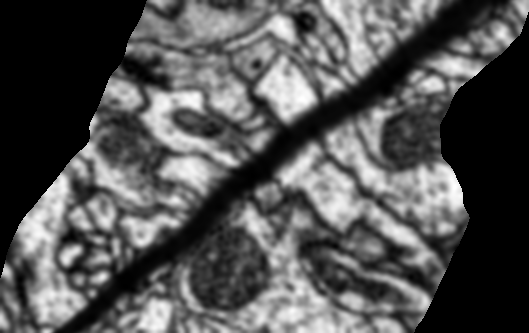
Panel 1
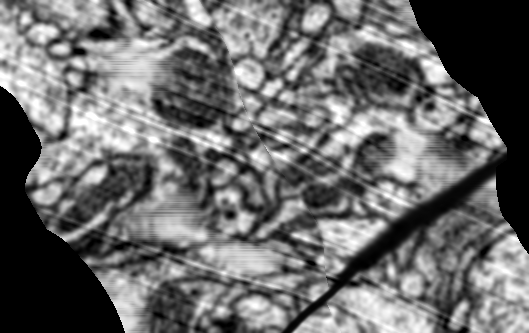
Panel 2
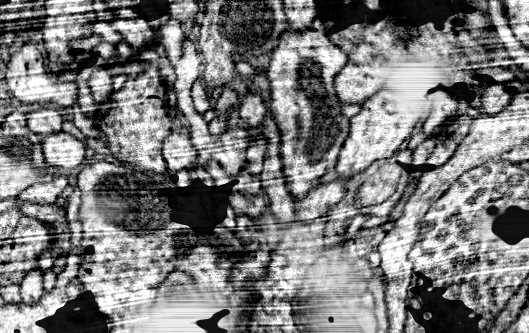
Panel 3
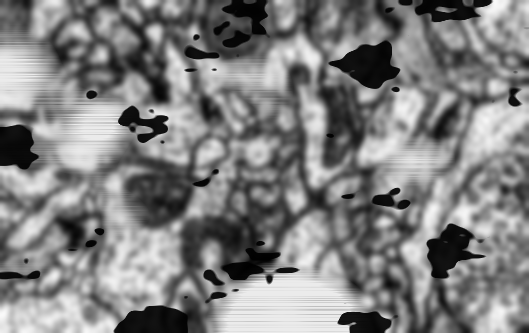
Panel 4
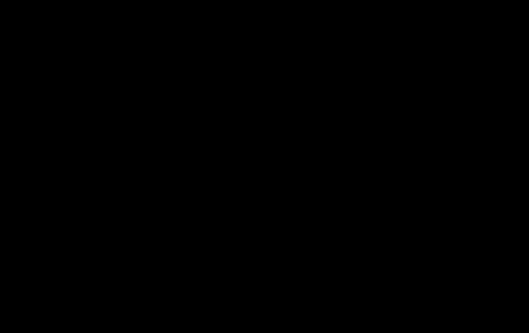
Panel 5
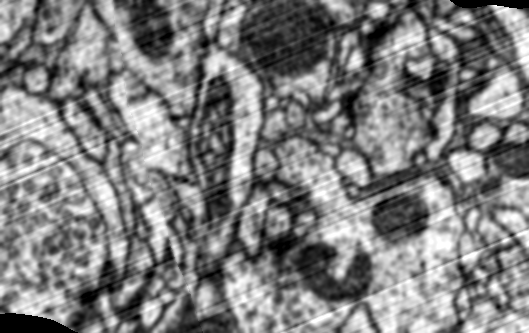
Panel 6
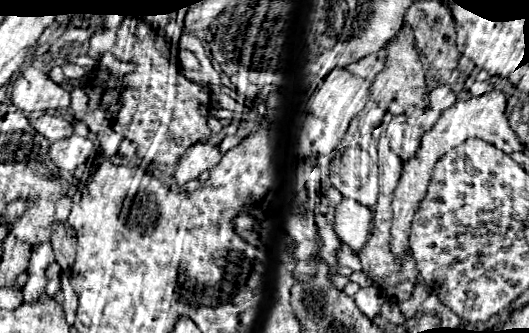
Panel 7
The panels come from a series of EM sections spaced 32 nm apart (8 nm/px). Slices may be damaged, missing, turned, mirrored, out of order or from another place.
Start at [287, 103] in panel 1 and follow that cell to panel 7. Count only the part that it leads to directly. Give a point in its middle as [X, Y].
[320, 121]

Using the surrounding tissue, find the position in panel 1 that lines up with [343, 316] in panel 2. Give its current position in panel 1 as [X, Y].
[368, 24]

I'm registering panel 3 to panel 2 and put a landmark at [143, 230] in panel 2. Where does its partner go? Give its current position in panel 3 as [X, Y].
[231, 295]

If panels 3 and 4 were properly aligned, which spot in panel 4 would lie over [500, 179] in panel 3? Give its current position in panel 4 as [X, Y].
[509, 189]

